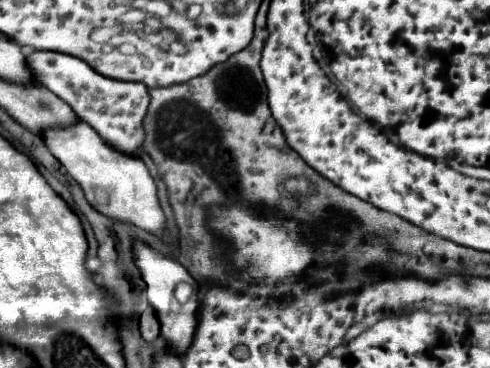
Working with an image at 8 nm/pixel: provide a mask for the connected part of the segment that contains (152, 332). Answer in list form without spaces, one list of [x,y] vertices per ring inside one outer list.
[[[148,308],[140,314],[140,332],[142,332],[142,338],[148,342],[152,342],[160,336],[160,322],[152,308]]]

